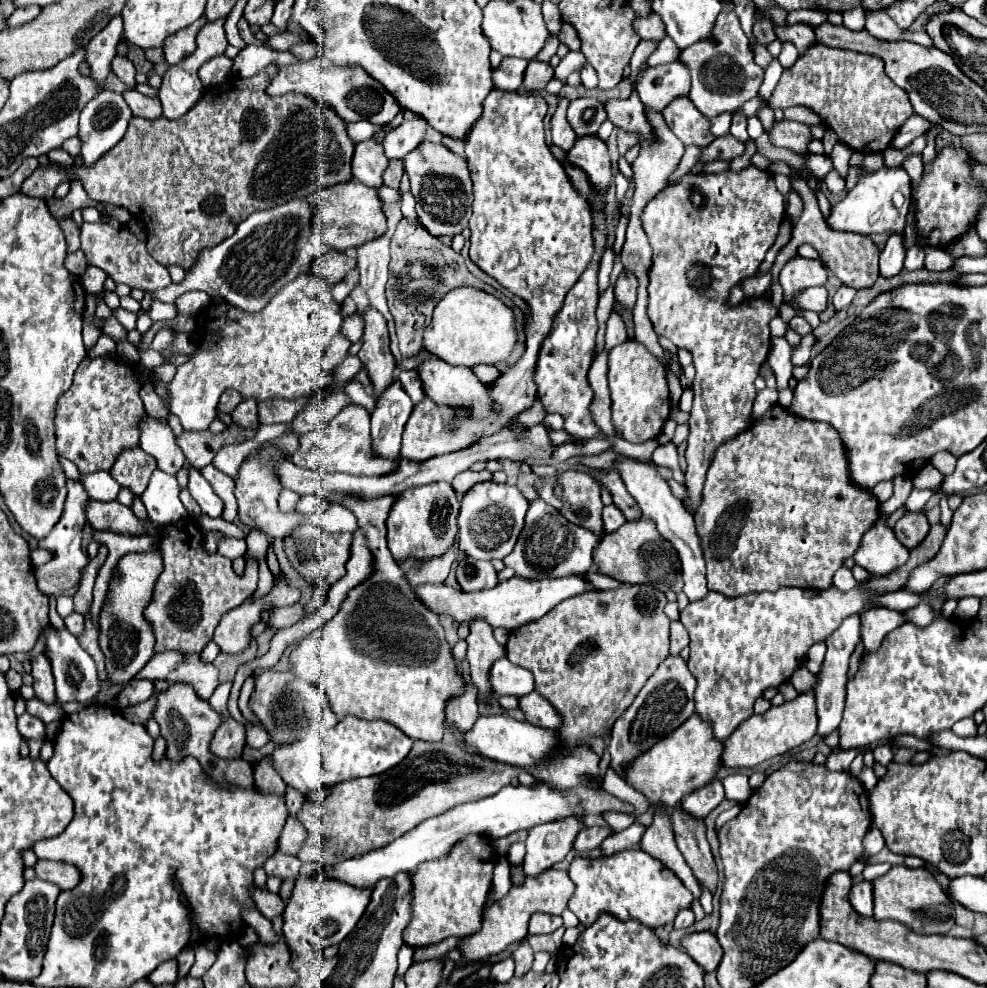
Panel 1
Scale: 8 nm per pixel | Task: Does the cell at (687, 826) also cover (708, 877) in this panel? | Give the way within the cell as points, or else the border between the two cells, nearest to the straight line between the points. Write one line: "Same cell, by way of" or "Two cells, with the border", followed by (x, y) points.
Same cell, by way of (704, 874)

